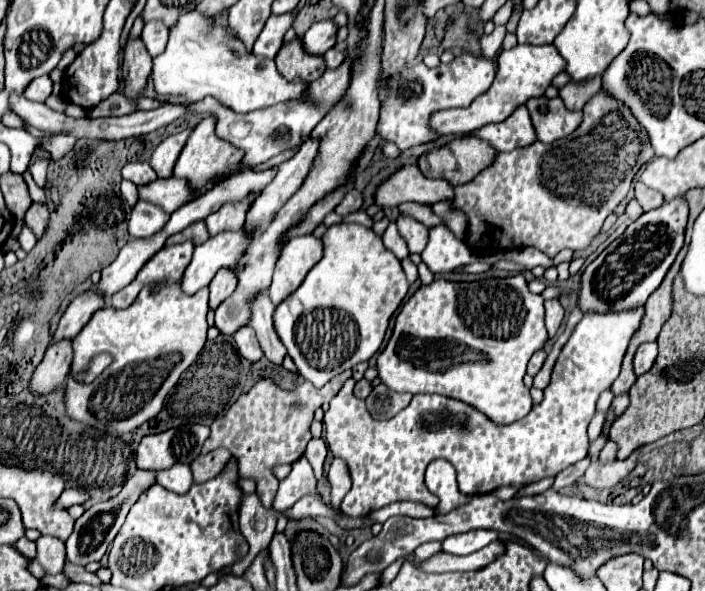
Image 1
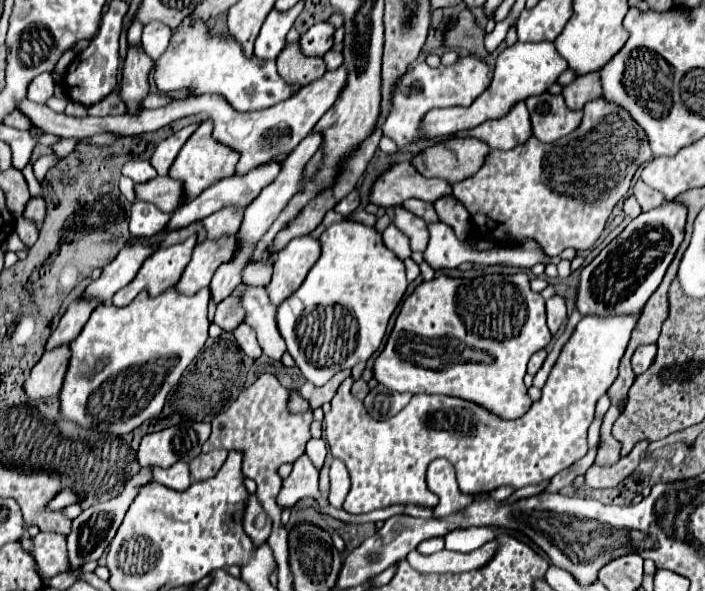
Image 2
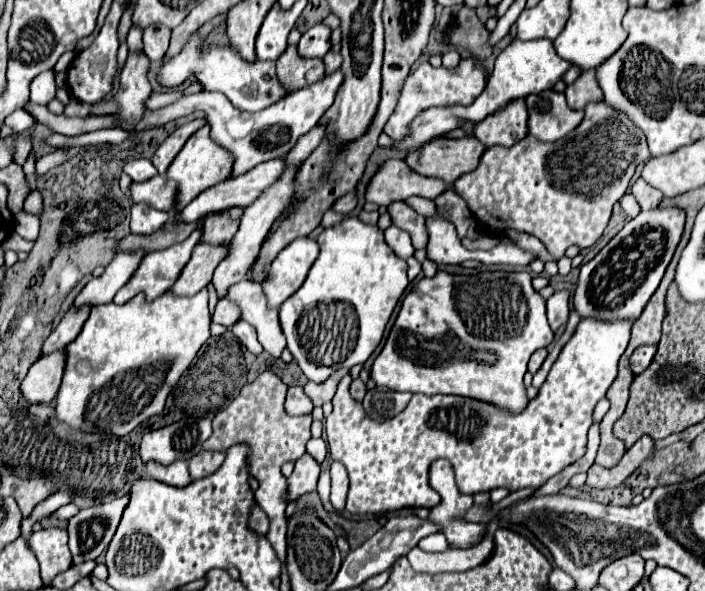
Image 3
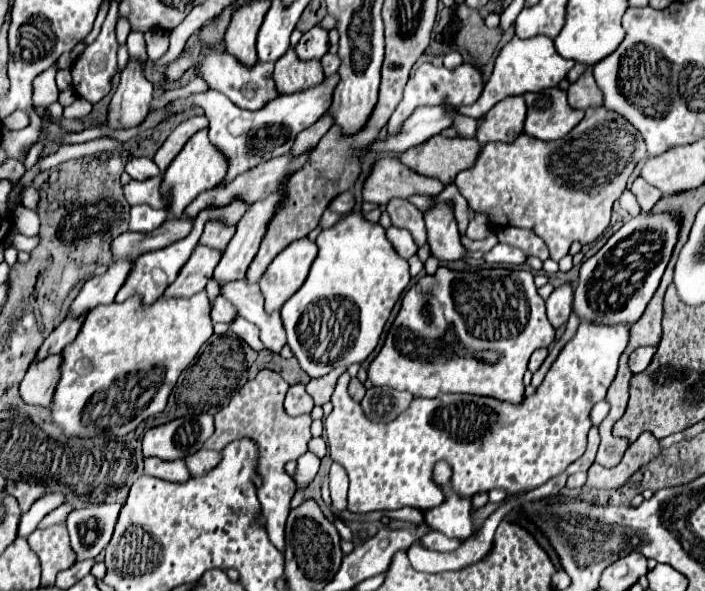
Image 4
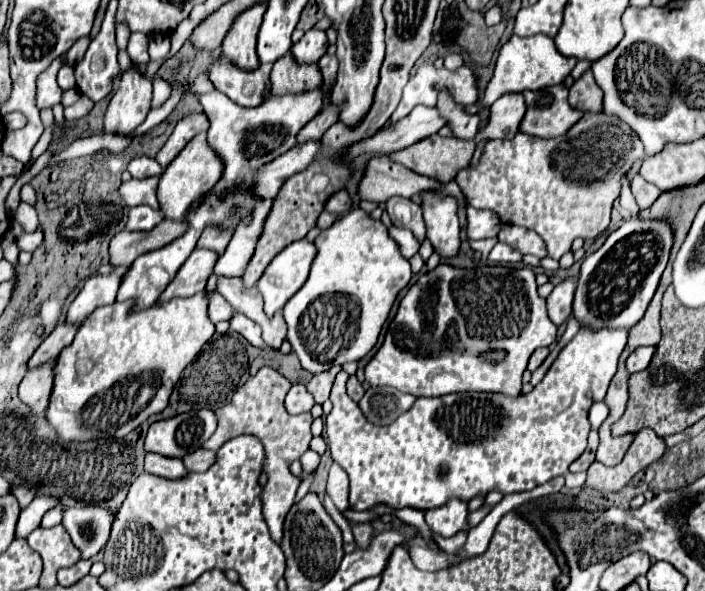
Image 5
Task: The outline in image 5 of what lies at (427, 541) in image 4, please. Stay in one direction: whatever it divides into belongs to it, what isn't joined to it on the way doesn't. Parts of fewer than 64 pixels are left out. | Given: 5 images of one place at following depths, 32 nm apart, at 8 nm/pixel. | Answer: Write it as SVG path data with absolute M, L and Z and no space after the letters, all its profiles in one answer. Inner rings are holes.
M432 534L432 540L434 540L434 544L436 544L440 550L444 550L444 552L456 552L456 550L460 550L460 548L464 546L466 536L464 536L464 534L456 534L456 536L452 536L452 538L444 538L444 536L434 536L434 534Z

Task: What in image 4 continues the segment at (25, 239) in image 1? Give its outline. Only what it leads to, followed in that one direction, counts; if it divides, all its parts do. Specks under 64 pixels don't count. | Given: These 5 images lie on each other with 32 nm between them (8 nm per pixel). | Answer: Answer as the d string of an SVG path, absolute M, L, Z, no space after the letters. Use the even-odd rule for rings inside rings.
M18 206L14 211L14 224L18 232L25 236L34 236L39 233L40 220L36 211L25 206Z

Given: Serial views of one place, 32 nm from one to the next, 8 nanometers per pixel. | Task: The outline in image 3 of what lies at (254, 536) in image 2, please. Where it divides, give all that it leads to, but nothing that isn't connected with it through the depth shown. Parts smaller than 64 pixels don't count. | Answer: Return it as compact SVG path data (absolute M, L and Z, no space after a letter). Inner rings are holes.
M254 504L252 516L248 520L248 528L252 528L254 532L260 532L260 536L268 534L268 516L264 516L264 510L260 510L258 504Z

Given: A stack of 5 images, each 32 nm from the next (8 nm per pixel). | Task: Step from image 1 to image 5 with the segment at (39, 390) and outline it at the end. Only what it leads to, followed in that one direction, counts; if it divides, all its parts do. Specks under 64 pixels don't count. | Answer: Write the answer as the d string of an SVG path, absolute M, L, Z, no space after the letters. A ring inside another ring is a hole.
M50 360L48 364L42 364L40 368L30 368L20 382L20 400L28 404L34 412L44 412L48 408L48 400L52 394L52 366L56 366L56 360Z

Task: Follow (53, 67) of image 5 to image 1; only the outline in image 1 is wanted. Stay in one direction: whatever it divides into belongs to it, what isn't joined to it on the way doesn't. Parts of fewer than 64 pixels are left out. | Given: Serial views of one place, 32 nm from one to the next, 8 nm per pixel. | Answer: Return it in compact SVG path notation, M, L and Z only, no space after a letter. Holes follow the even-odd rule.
M40 76L28 84L24 96L34 102L44 102L50 96L50 92L52 92L52 80L48 76Z

